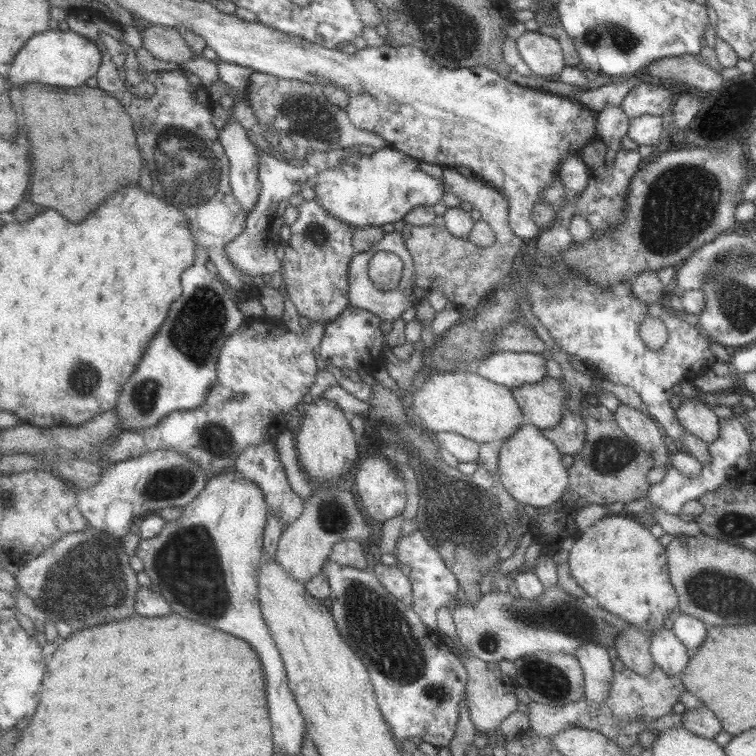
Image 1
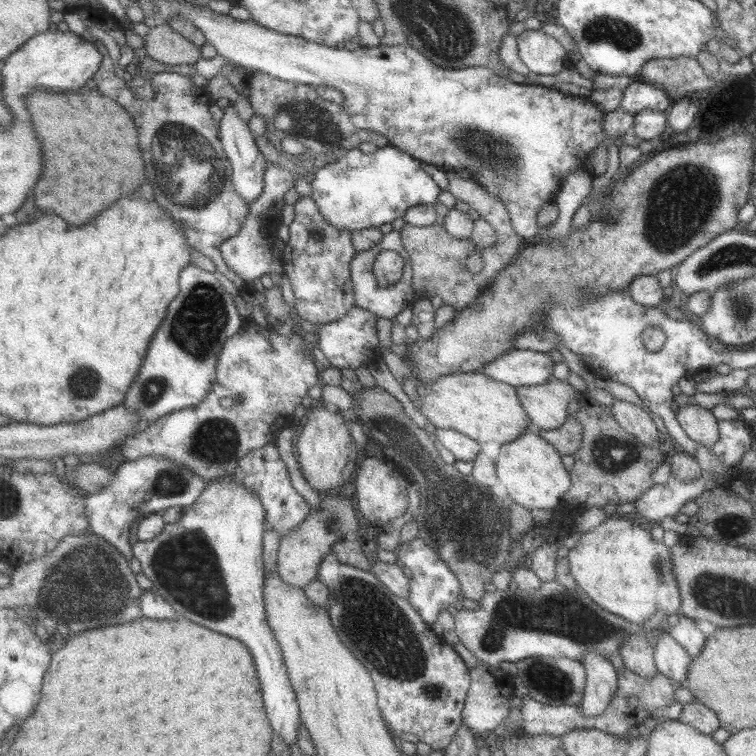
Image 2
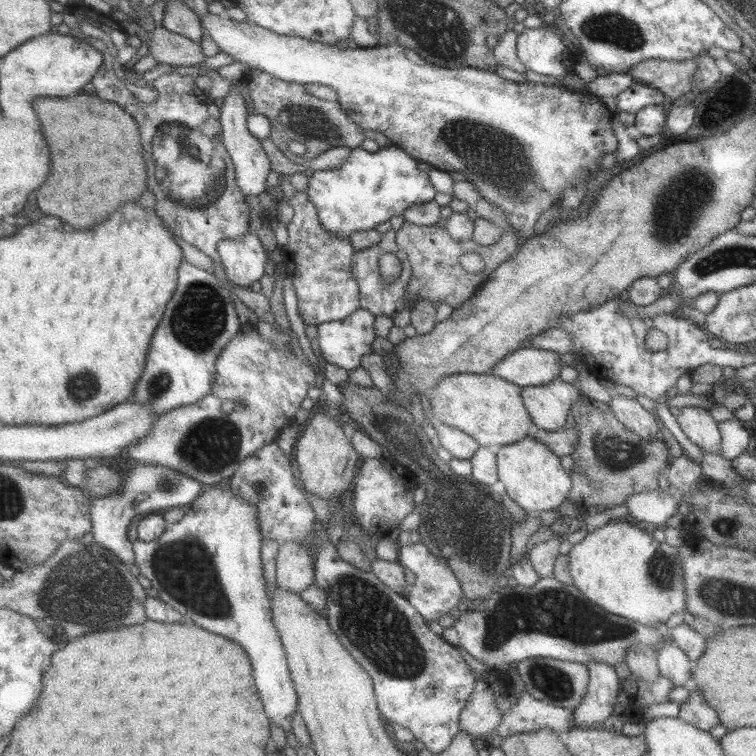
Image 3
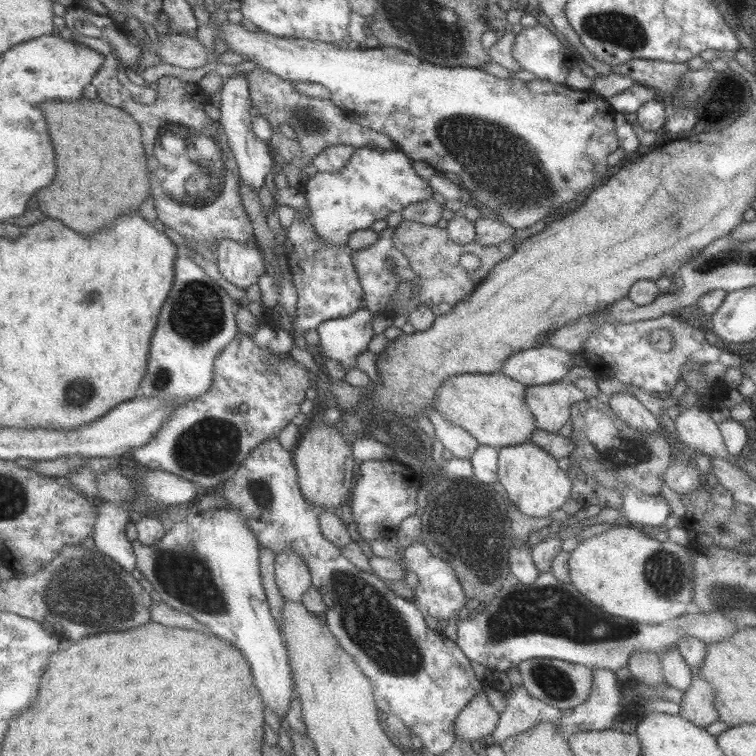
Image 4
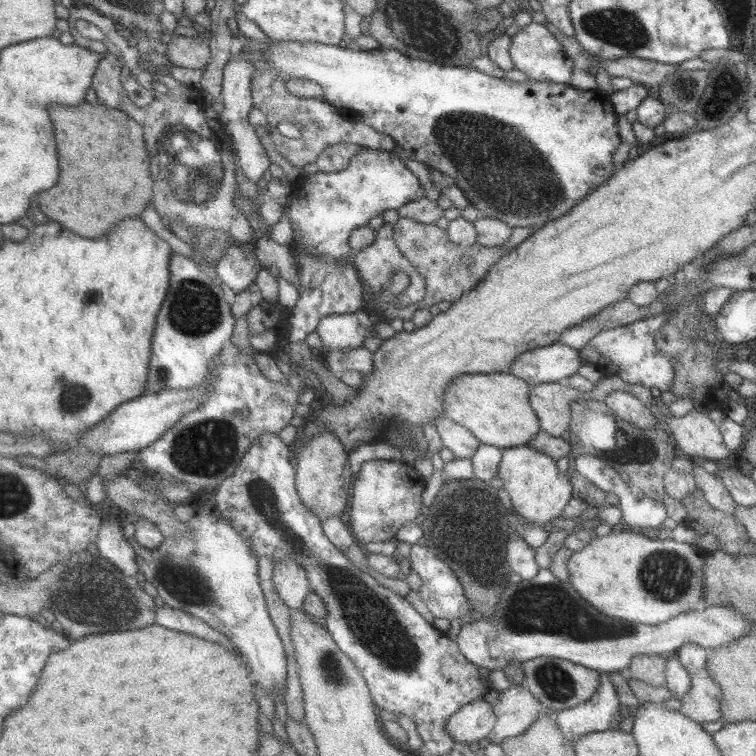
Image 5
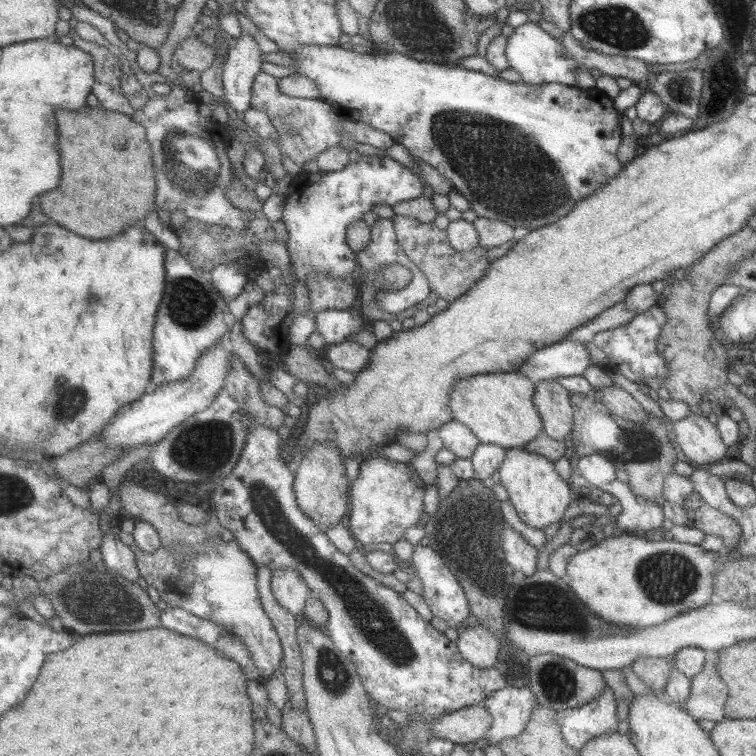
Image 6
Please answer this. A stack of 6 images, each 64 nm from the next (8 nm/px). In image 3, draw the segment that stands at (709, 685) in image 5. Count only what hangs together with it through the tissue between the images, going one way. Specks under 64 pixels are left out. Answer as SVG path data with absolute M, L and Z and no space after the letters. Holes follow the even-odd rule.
M689 686L687 702L679 706L679 718L685 720L687 724L693 724L695 728L703 732L709 732L711 726L719 724L717 712L707 704L707 700L703 698L703 692L695 690L693 686Z

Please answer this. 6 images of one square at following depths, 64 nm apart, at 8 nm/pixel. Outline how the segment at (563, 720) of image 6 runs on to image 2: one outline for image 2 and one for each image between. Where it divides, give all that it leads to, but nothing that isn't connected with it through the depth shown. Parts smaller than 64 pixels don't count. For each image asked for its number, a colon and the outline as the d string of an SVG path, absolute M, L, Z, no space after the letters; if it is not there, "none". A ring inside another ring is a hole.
2: M587 652L579 660L587 672L587 684L583 692L581 714L583 716L601 716L609 708L617 688L619 688L619 672L611 666L605 656Z
3: M591 662L589 668L589 684L587 694L581 700L581 704L573 710L573 728L595 728L601 722L605 722L615 708L621 678L617 678L617 672L609 664Z
4: M593 668L593 688L589 698L571 710L563 710L557 730L565 736L585 730L607 730L623 710L621 700L621 686L617 686L615 672Z
5: M601 672L599 690L595 692L595 696L591 696L583 704L577 704L575 708L555 712L555 720L559 730L571 744L591 732L617 730L621 722L619 700L615 696L607 672Z

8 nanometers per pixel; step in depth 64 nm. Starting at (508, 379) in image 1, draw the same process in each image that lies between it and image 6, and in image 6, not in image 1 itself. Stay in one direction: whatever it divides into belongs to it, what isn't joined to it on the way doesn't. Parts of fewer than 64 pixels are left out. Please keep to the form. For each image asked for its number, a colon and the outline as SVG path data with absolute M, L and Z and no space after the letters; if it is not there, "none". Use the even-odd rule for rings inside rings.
2: M513 348L503 356L499 356L499 360L483 368L481 374L517 388L517 386L545 384L549 378L553 378L551 370L553 360L547 356L547 352Z
3: M519 348L511 352L489 376L497 376L519 388L527 386L547 386L549 382L557 380L561 372L561 360L553 350L541 348Z
4: M537 346L511 356L511 360L503 364L501 374L527 388L561 382L573 366L571 352L555 346Z
5: M555 342L543 348L523 352L523 356L519 356L515 364L511 364L509 374L527 382L529 386L537 386L567 380L569 376L577 374L581 366L583 360L577 348Z
6: M563 340L537 350L527 364L519 368L519 374L533 384L541 380L555 380L559 376L583 376L585 368L593 366L585 344L575 340Z

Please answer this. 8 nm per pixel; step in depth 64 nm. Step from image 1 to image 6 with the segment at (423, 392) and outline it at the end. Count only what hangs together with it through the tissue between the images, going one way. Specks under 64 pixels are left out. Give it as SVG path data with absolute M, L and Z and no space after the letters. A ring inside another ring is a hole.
M519 372L481 374L459 380L451 394L451 410L455 422L469 428L479 444L499 446L503 450L517 450L543 434L543 422L535 410L533 398L535 384Z

